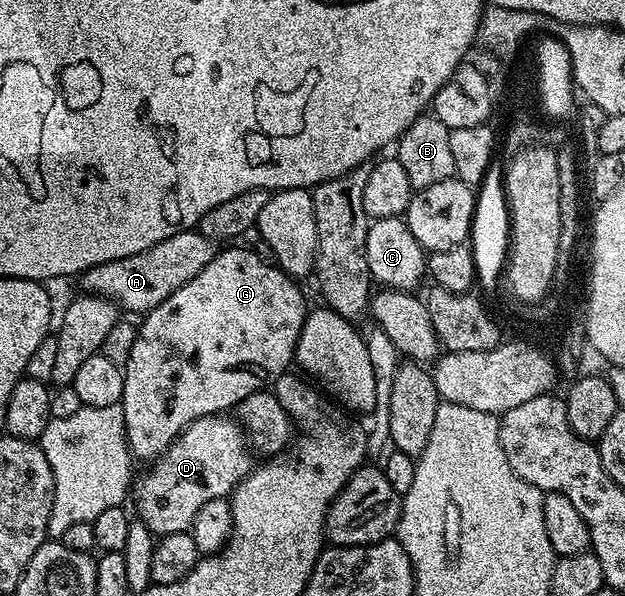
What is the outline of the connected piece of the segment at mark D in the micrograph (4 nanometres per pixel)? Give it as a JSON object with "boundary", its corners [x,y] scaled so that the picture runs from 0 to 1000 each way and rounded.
{"boundary":[[[370,696],[325,698],[304,708],[299,718],[275,740],[275,747],[235,780],[237,792],[227,794],[226,799],[222,794],[216,800],[214,817],[208,826],[210,837],[213,841],[218,837],[216,864],[250,903],[302,891],[317,856],[323,856],[330,842],[370,834],[371,824],[403,790],[406,773],[397,760],[397,745],[400,747],[398,733]]]}

